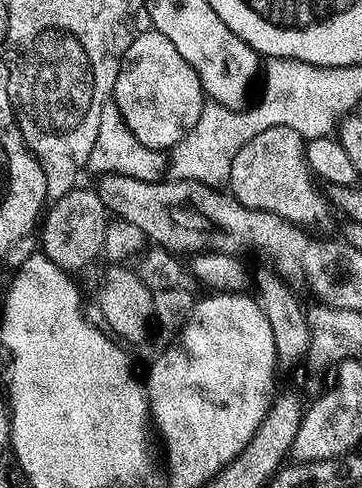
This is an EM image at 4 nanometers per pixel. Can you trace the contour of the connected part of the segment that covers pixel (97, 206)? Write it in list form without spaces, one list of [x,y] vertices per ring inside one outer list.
[[[75,187],[48,205],[39,228],[40,251],[63,269],[85,268],[97,255],[102,255],[106,223],[107,213],[96,191],[92,187]]]

